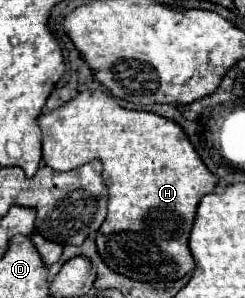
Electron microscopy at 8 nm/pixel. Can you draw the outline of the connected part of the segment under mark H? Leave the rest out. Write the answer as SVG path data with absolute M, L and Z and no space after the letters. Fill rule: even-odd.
M81 91L75 99L67 101L55 111L41 113L39 129L43 133L43 163L53 171L71 171L93 159L103 163L103 181L109 183L109 213L95 243L101 259L113 271L135 281L177 281L193 271L193 257L189 253L189 229L203 195L211 193L217 177L203 165L185 131L171 119L147 111L129 111L115 103L103 91Z

